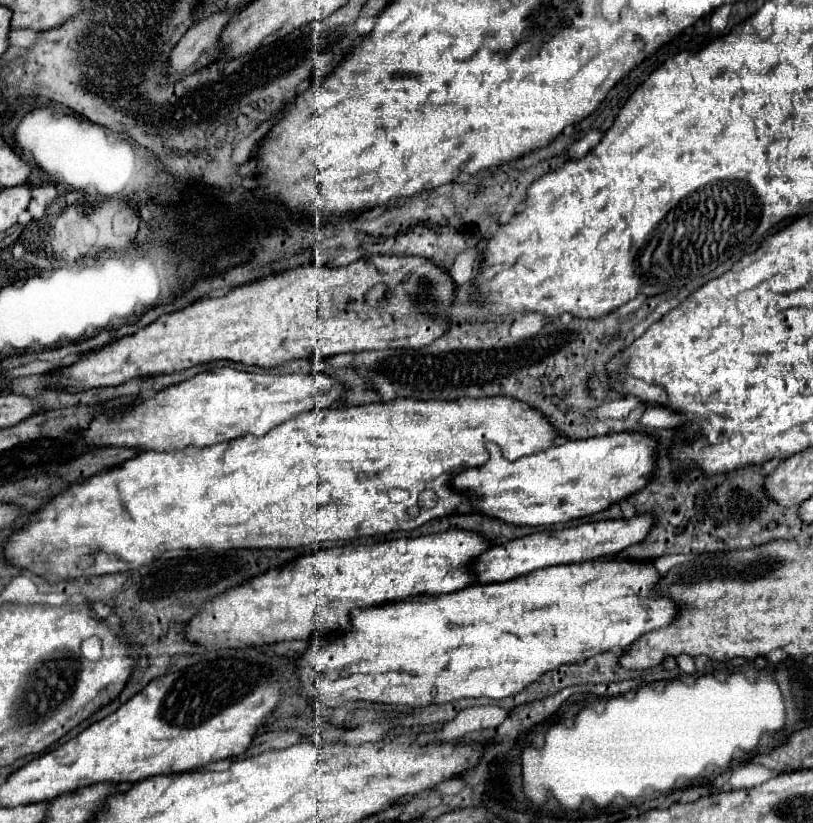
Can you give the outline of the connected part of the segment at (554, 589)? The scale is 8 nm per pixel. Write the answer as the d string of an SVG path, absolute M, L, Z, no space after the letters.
M607 558L607 560L593 560L593 562L581 562L581 564L561 564L561 566L549 566L537 572L529 572L525 576L507 580L507 582L491 582L491 584L475 584L469 588L463 588L459 592L449 592L445 596L413 596L409 600L383 604L375 608L365 610L353 610L351 612L351 628L337 638L331 644L313 644L307 654L299 660L299 678L301 678L301 692L303 696L309 696L311 700L319 698L323 706L341 706L349 700L369 700L369 702L385 702L385 704L409 704L409 706L429 706L429 704L445 704L451 700L461 698L505 698L521 692L527 684L539 680L547 670L555 670L561 664L569 662L581 662L587 660L599 652L609 650L627 650L639 636L647 634L649 630L669 626L681 608L677 600L669 600L669 596L657 596L655 588L661 582L661 572L651 564L651 560L629 560L629 558Z

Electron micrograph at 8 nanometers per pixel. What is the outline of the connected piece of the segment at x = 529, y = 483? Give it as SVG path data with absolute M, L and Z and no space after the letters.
M615 432L585 440L567 440L559 446L553 446L545 452L523 456L515 462L505 460L499 447L487 443L491 454L489 462L483 468L469 468L453 480L453 488L465 492L471 498L471 504L477 512L495 516L507 524L525 524L525 526L547 526L577 520L607 510L611 504L625 500L633 492L639 492L653 478L653 464L657 462L659 442L653 434L647 432Z

